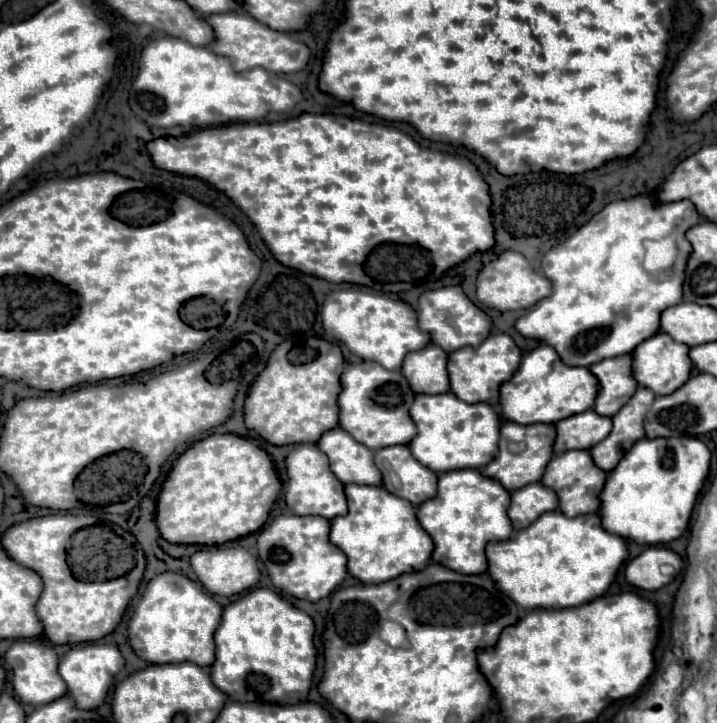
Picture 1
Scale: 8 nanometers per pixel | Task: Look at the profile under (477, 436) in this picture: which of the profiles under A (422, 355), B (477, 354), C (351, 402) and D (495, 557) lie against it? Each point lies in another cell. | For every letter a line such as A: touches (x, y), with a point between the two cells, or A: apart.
A: touches (433, 394)
B: touches (474, 403)
C: touches (413, 420)
D: apart

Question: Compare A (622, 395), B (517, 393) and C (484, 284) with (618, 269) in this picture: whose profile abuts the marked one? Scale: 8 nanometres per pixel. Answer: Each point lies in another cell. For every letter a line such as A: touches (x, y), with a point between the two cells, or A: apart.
A: touches (609, 357)
B: touches (561, 358)
C: touches (548, 295)

